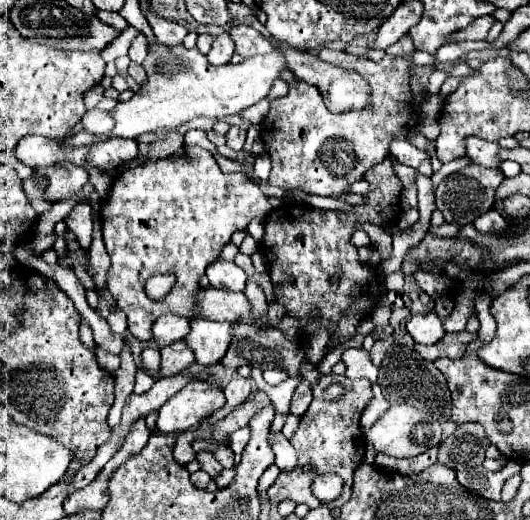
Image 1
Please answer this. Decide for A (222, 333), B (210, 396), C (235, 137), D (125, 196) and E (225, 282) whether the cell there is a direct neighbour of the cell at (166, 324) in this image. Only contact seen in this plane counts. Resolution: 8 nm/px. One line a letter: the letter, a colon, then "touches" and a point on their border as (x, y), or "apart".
A: touches (190, 328)
B: apart
C: apart
D: touches (166, 314)
E: apart

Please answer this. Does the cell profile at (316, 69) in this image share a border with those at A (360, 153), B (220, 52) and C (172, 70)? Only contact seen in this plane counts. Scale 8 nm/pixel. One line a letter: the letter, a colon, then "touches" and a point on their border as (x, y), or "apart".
A: touches (347, 71)
B: apart
C: touches (282, 56)

